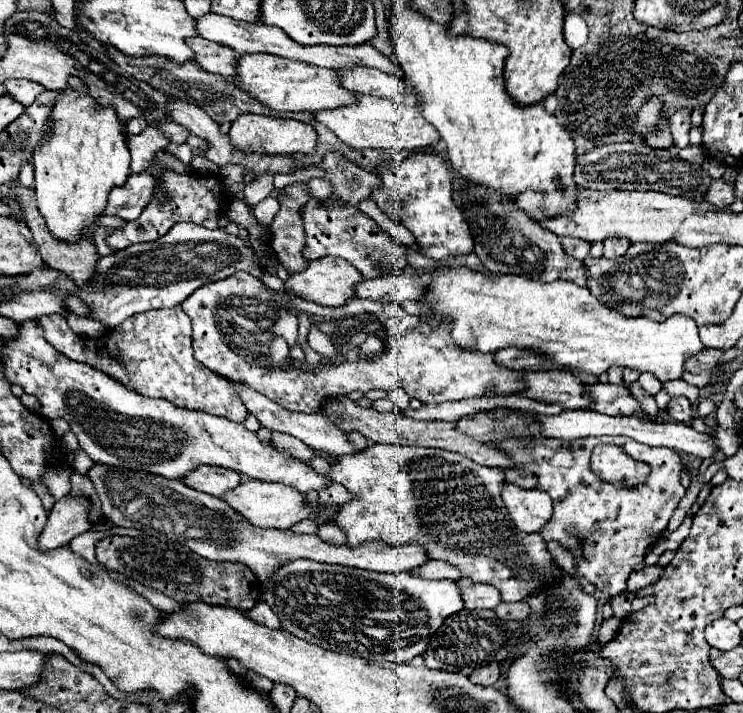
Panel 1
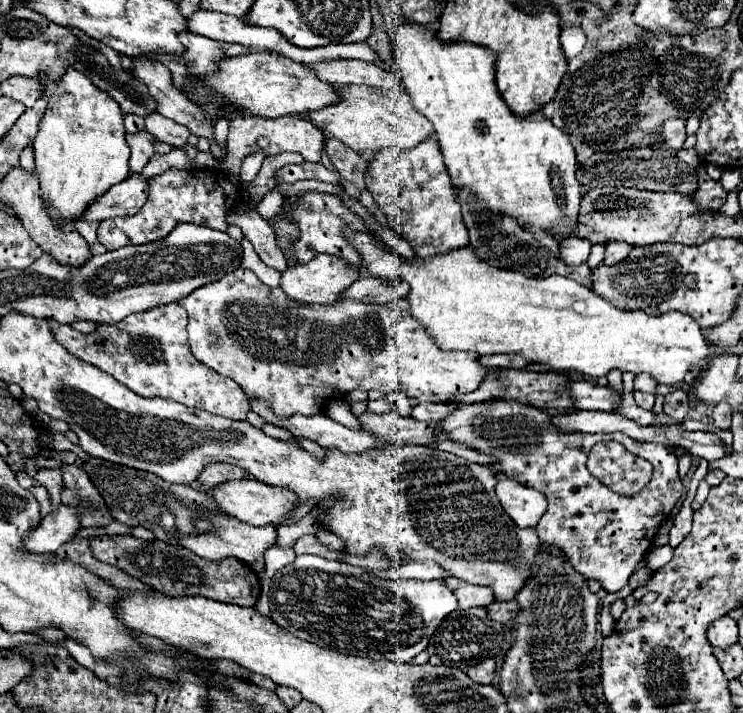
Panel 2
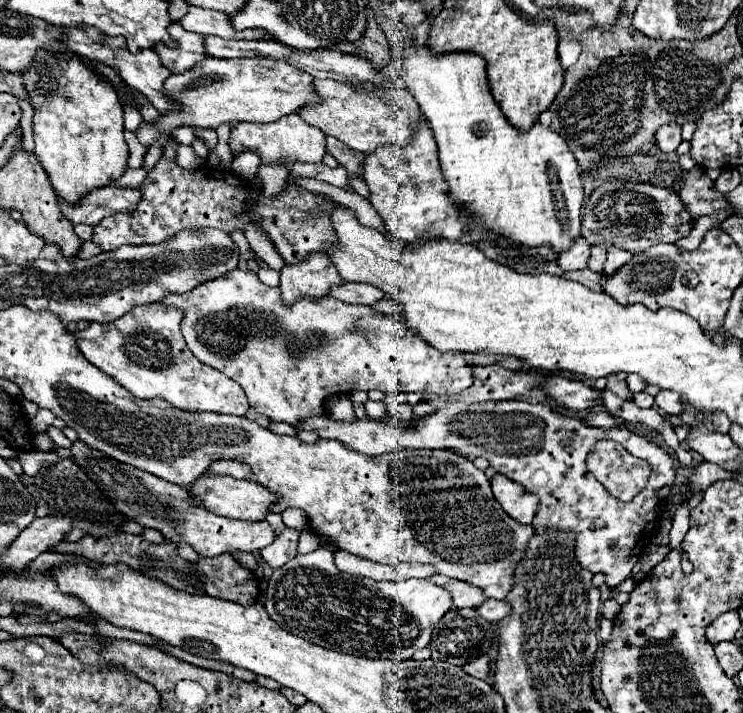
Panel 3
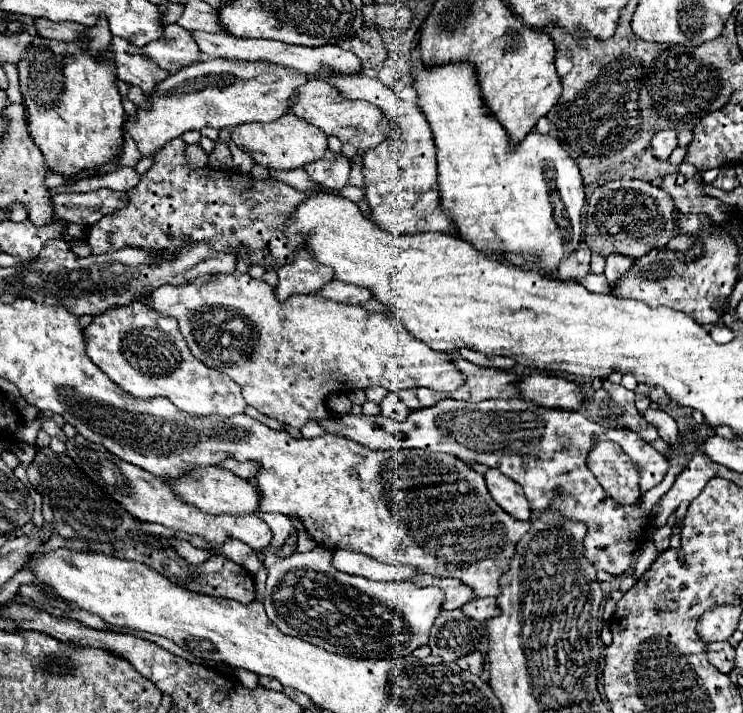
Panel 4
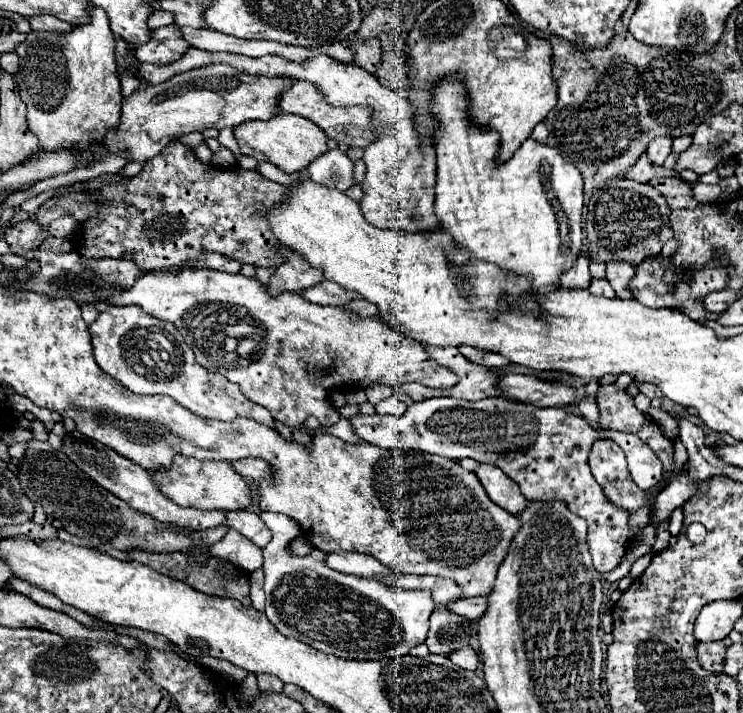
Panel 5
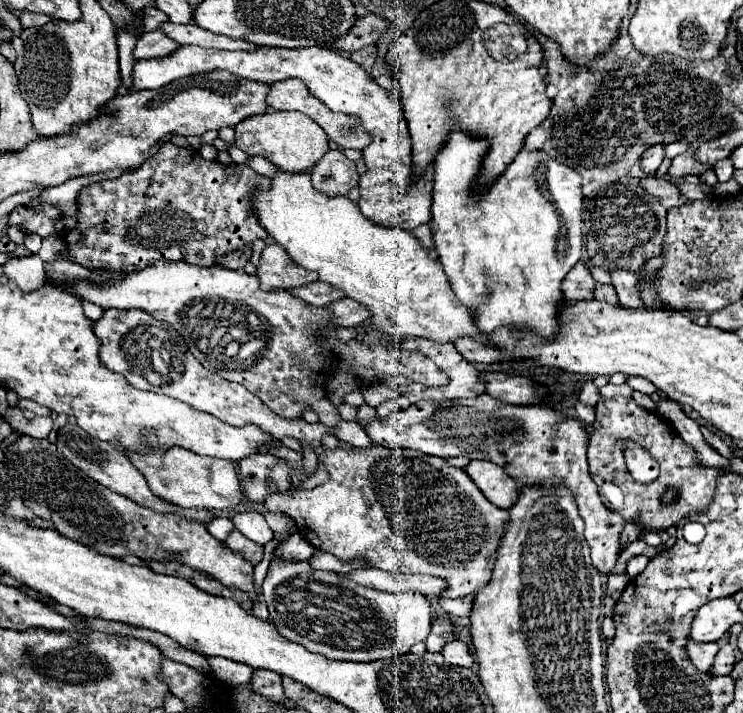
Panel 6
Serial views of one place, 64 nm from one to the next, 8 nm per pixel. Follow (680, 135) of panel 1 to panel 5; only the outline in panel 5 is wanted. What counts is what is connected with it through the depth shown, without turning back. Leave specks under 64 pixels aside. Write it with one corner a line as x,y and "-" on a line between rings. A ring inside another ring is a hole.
656,138
652,140
652,144
648,146
646,150
646,156
648,160
654,164
654,166
662,166
662,162
666,160
666,156
670,154
670,148
672,148
672,138

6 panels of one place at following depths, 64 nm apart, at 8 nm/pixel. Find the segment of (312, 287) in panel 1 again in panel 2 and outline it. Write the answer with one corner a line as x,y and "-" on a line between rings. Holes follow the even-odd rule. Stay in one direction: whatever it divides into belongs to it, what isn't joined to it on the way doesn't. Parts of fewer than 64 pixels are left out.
318,254
308,264
288,266
282,274
282,290
290,300
304,302
304,304
332,304
340,300
340,292
346,290
354,280
358,278
358,272
350,268
342,258
332,254

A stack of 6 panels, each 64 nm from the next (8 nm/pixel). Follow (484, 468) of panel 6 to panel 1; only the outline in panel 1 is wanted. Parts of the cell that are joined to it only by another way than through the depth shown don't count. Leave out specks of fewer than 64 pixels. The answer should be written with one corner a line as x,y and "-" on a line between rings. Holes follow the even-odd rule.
504,482
502,500
516,528
522,532
540,532
552,516
552,500
542,490
524,490

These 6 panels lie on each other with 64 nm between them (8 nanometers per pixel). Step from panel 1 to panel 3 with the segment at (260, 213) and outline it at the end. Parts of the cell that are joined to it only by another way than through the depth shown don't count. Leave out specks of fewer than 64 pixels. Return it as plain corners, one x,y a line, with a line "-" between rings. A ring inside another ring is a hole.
262,164
256,172
256,178
262,182
262,186
266,186
264,194
268,198
276,196
284,188
284,184
288,182
288,176
290,176
290,172
286,166
264,166

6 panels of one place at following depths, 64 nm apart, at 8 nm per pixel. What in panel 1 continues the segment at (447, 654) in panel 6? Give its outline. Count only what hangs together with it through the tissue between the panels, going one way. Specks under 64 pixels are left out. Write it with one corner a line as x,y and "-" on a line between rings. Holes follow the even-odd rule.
490,662
486,666
480,666
480,668
476,668
470,674
470,680
474,684
480,684
480,686
492,686
498,678
500,678
500,668
498,668
496,662

